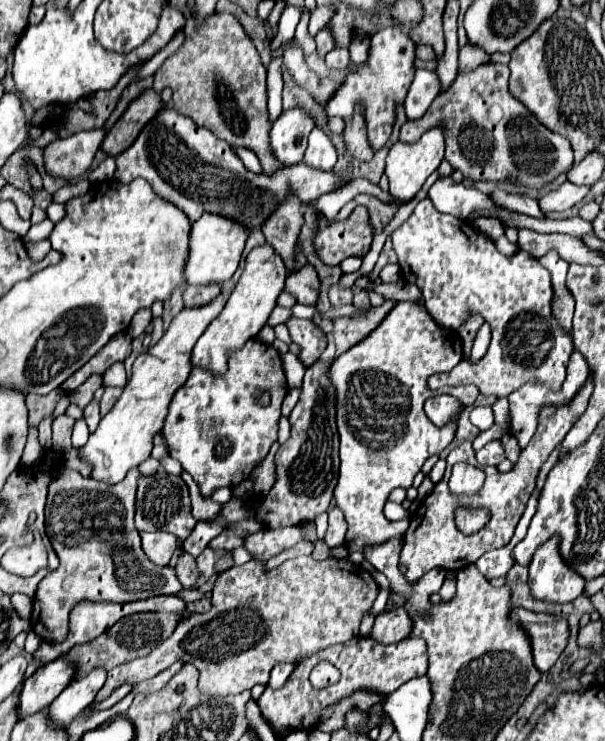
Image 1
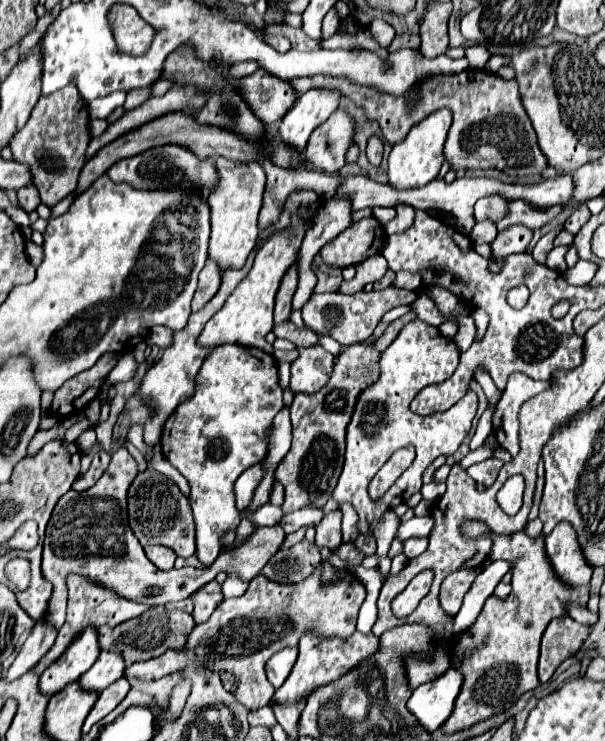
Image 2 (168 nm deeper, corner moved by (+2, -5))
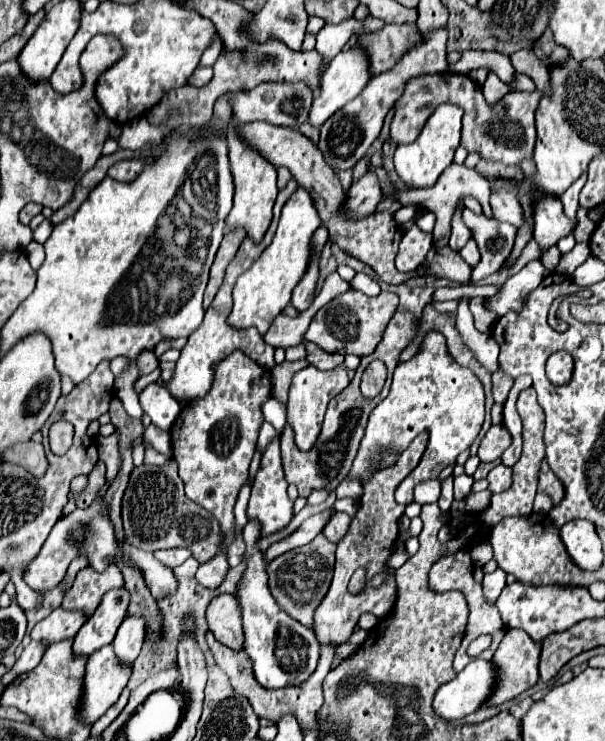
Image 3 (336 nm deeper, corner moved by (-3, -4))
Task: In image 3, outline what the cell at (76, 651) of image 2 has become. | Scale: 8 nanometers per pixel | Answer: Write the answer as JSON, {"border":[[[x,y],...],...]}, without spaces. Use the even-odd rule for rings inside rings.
{"border":[[[125,587],[105,593],[95,613],[75,635],[73,653],[91,655],[103,645],[109,645],[115,639],[119,625],[127,617],[127,607],[129,607],[129,591]]]}

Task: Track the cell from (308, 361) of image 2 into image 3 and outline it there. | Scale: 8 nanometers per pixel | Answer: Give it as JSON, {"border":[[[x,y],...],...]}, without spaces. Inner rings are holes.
{"border":[[[309,365],[293,375],[289,387],[289,403],[287,403],[287,425],[293,429],[295,443],[297,447],[301,447],[301,451],[309,451],[315,445],[321,433],[321,425],[329,401],[337,397],[341,391],[345,391],[347,385],[349,385],[349,377],[345,367],[339,367],[339,371],[317,371],[317,367]]]}

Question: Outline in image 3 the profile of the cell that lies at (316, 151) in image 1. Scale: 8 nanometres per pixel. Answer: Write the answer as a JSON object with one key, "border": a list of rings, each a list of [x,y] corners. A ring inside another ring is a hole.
{"border":[[[437,29],[437,31],[423,35],[421,45],[411,47],[399,59],[399,63],[393,69],[375,75],[353,101],[349,101],[341,111],[337,111],[337,115],[333,115],[333,119],[329,119],[329,123],[321,125],[319,151],[323,153],[325,161],[333,169],[337,169],[337,171],[339,169],[351,169],[367,153],[367,149],[377,139],[377,135],[383,127],[385,115],[393,109],[397,99],[403,95],[403,89],[405,89],[409,79],[419,77],[419,75],[427,75],[427,73],[433,75],[433,73],[445,73],[447,71],[445,43],[447,43],[447,29]]]}

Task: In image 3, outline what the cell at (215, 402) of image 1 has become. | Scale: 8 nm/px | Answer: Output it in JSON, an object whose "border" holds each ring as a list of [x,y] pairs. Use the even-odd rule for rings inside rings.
{"border":[[[233,351],[229,357],[215,365],[213,385],[203,399],[195,399],[181,409],[181,415],[171,427],[173,459],[179,463],[179,477],[185,485],[185,495],[197,505],[211,511],[225,531],[225,543],[217,553],[217,559],[203,563],[197,569],[195,579],[207,587],[217,589],[229,571],[227,547],[233,543],[233,507],[245,481],[249,479],[249,463],[255,453],[257,433],[263,423],[261,403],[271,397],[271,373],[253,363],[241,351]]]}

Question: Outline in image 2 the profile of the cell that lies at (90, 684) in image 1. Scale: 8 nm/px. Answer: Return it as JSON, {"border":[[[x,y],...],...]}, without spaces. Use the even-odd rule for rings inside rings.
{"border":[[[100,652],[92,668],[78,678],[78,684],[86,692],[100,694],[104,688],[108,688],[114,680],[122,676],[122,670],[124,670],[124,660],[120,660],[116,652]]]}

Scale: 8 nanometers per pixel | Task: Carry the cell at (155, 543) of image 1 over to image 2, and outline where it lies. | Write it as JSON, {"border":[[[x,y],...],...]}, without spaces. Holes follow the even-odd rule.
{"border":[[[146,546],[144,550],[146,550],[148,560],[154,562],[160,570],[170,570],[174,566],[176,554],[170,548],[164,548],[164,546]]]}

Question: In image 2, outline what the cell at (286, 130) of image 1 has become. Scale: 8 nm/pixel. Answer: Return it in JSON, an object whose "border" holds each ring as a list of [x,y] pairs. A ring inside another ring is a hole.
{"border":[[[314,88],[302,94],[300,100],[280,120],[278,134],[282,142],[296,152],[304,152],[310,134],[330,118],[330,114],[338,108],[338,100],[338,90]]]}

